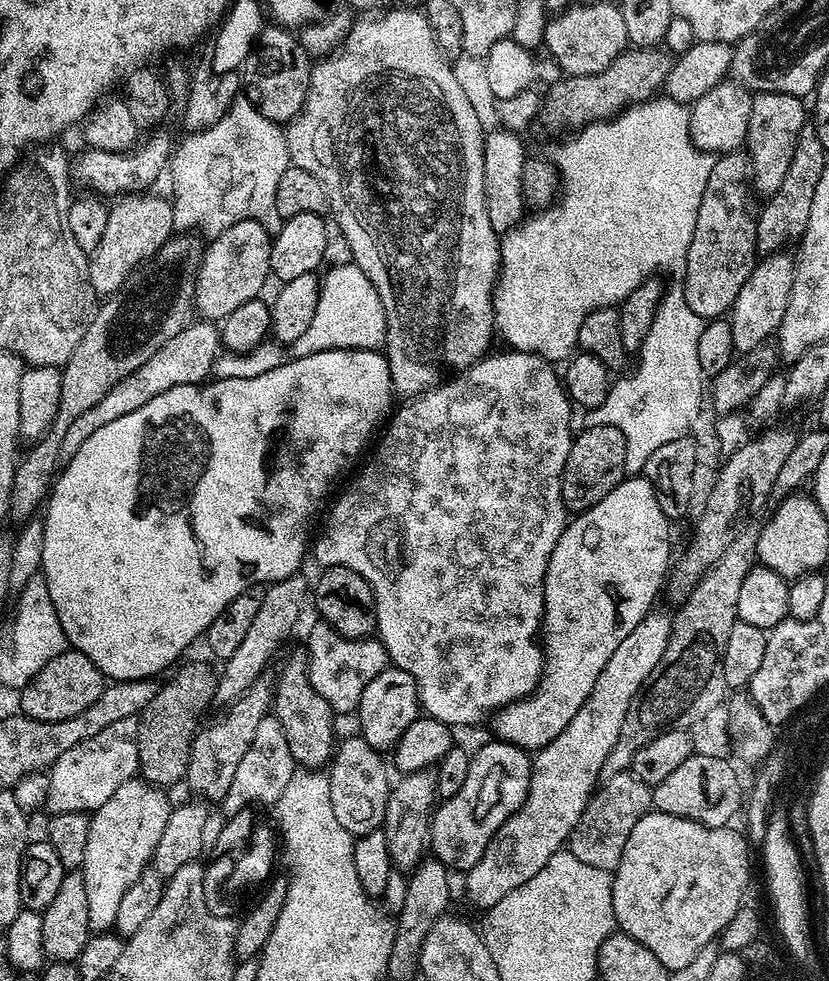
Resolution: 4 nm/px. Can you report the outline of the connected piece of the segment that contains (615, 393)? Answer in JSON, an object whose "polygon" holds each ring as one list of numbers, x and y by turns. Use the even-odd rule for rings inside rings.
{"polygon":[[683,287,663,293,650,334,646,334,638,356,640,365,629,376,615,381,606,402,591,413,592,424,614,426,626,440,625,473,643,473,650,454,666,442,689,435,692,423,700,416,700,403,706,400,706,377,698,366,698,338,706,321,686,306],[705,383,705,386,704,386]]}

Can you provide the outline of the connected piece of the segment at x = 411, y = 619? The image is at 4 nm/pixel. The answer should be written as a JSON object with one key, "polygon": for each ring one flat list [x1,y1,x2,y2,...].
{"polygon":[[503,350,495,356,489,354,483,356,478,362,477,367,469,366,463,371,457,371,453,380,445,379,443,382,431,387,427,392,411,397,404,405,397,407,391,413,390,419,387,421,386,427,383,429,382,435,375,441,374,447,371,449,370,455,363,461,364,469,357,474,352,480,352,485,341,494,336,500,336,505,328,512,328,521,324,524,324,529,320,532,320,537,314,540,314,556,316,552,316,560,320,566,324,568,332,567,339,563,343,566,352,565,352,571,362,572,365,578,372,580,372,588,376,588,376,598,380,600,380,619,374,622,374,628,380,631,378,639,384,645,384,649,388,652,388,659,395,667,406,670,406,674,410,674,410,678,414,678,416,689,420,691,420,707,427,715,434,720,441,720,443,724,449,726,457,726,456,724,480,724,489,719,493,714,505,708,508,704,513,704,515,700,522,700,526,696,531,696,540,684,540,677,544,675,544,650,541,641,537,639,538,633,542,628,544,619,544,574,546,566,550,562,550,554,554,550,554,546,558,542,558,538,564,533,564,526,570,519,570,513,562,502,562,474,566,466,566,458,570,454,570,446,574,439,572,428,572,412,573,405,568,399,568,393,564,390,561,377,558,375,551,363,543,360,540,356,535,356,532,352,518,352,515,350]]}

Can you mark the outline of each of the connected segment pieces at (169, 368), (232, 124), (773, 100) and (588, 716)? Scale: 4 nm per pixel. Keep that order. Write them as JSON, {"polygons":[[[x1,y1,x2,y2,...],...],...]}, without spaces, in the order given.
{"polygons":[[[212,322,196,323,189,323,187,328,174,334,174,338,170,338,170,342,166,342,166,346,162,346,162,350,158,350,158,354,154,354,154,358,142,362,142,366,138,366,138,370,134,370,134,374,122,378,122,382,118,382,118,386,110,389,106,398,102,398,102,402,98,402,98,406,90,406,90,410,86,410,86,414,82,414,82,418,74,418,70,430,66,430,66,439,62,442,62,450,59,455,61,461,72,460,74,454,78,454,78,450,82,450,82,442,86,442,86,438,90,438,90,434,94,434,94,430,102,430,102,426,106,426,106,422,114,422,118,418,138,410,138,406,146,406,146,402,150,402,150,398,158,398,158,394,166,394,166,390,170,390,174,386,202,384,213,375,216,359,222,352,220,329]],[[238,98,218,122,191,133,187,138,189,140,181,148,179,145,178,155,170,168,170,172,176,175,176,196,172,200,173,229,180,234,195,230,211,238,234,226,234,222,252,220,265,232,275,234,282,223,276,209,278,181,290,166,285,129,261,114,251,99]],[[757,91,752,97,750,106,750,130,746,141,746,155,750,161,750,184,761,192,764,198,774,195,790,168,790,160,794,158,796,136,806,125,806,104,801,97,791,96,785,92]],[[653,610,647,612,622,638,618,650,610,654,610,662,602,666,590,698,582,702,578,714,545,748,539,749,534,760,528,797,520,809,496,831,496,837,486,846,486,854,463,877,464,892,468,900,479,910,492,908,510,890,518,890,522,882,530,882,554,854,568,843,568,837,578,826,588,801,592,799,601,779,600,771,618,740,622,722,626,722,626,710,634,694,646,682,646,678,658,666,672,633,672,616]]]}

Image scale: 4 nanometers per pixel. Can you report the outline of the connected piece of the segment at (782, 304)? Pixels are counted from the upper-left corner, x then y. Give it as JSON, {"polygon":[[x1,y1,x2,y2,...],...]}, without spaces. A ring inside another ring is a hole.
{"polygon":[[779,250,765,255,753,267,750,278,746,278,746,286,738,290,738,298,733,302,730,313,734,349,737,353,747,354,765,343,782,322,782,314,786,314,786,302,790,302,790,290,794,286,796,273,796,261,786,253]]}

